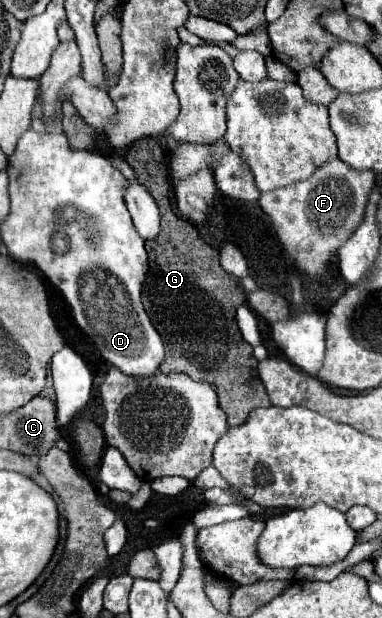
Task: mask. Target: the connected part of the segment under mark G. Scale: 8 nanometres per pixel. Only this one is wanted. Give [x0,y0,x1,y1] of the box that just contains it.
[124,138,270,426]

